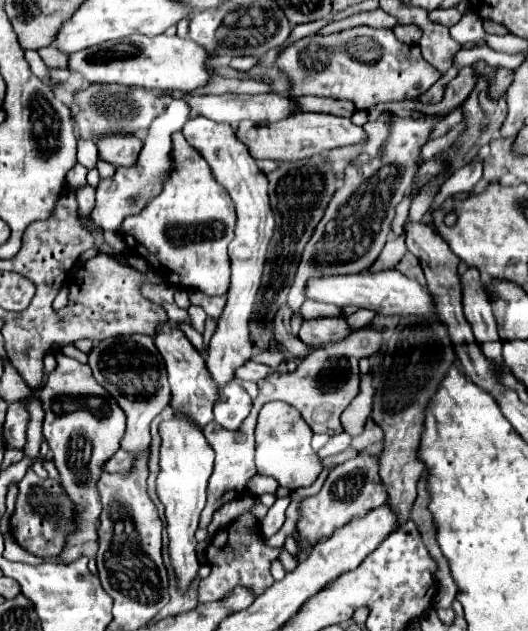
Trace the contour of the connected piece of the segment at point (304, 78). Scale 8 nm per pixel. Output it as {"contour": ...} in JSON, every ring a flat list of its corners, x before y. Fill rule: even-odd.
{"contour":[[354,27,326,37,304,37,290,45,290,49,278,57,276,65,288,75,292,97,310,93,318,97,348,99,358,109,368,109,378,103,416,99,442,75,422,57,418,45,398,43,392,29,374,27]]}

